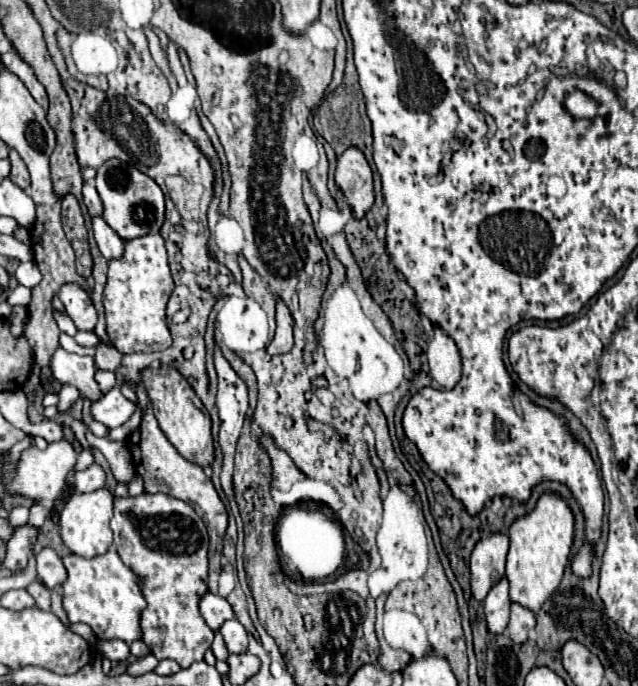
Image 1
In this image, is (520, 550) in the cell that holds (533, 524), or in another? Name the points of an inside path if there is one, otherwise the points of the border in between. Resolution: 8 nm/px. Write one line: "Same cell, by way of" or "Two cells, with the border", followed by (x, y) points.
Same cell, by way of (523, 550)

